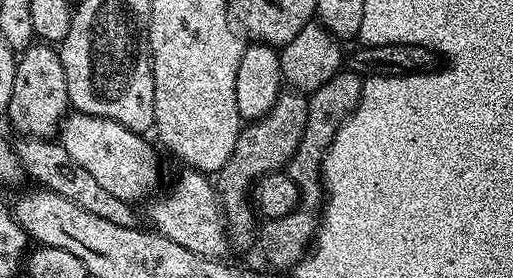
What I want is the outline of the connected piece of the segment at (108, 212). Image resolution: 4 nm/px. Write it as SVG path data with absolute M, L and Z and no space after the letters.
M25 136L17 140L19 141L16 142L18 159L25 177L34 181L31 183L37 184L41 189L56 192L56 196L64 196L64 200L72 200L72 204L80 204L80 208L84 208L84 212L92 212L92 216L100 216L112 224L121 226L135 225L135 207L129 202L112 196L112 192L107 192L86 169L80 168L80 164L76 164L76 160L72 160L72 156L64 152L61 141Z

